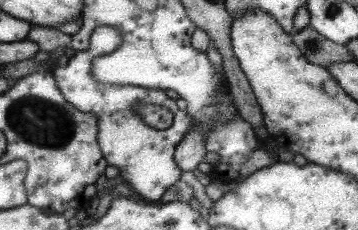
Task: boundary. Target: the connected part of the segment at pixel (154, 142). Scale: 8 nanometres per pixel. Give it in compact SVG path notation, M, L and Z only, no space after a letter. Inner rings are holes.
M100 26L90 36L90 46L84 52L74 52L74 56L68 60L66 66L54 64L50 68L50 74L56 78L56 84L76 110L82 114L94 116L98 122L98 146L102 146L102 154L106 156L106 162L110 166L116 166L120 170L120 176L132 186L134 192L138 192L146 202L160 204L162 194L180 178L180 166L174 162L174 150L178 148L178 142L184 140L184 136L192 130L194 120L176 108L176 100L170 100L160 90L140 88L140 86L124 86L124 84L104 84L98 82L92 64L98 56L110 56L120 46L120 32L114 28ZM140 106L160 106L172 114L172 126L166 130L154 130L148 128L142 118L138 116Z

